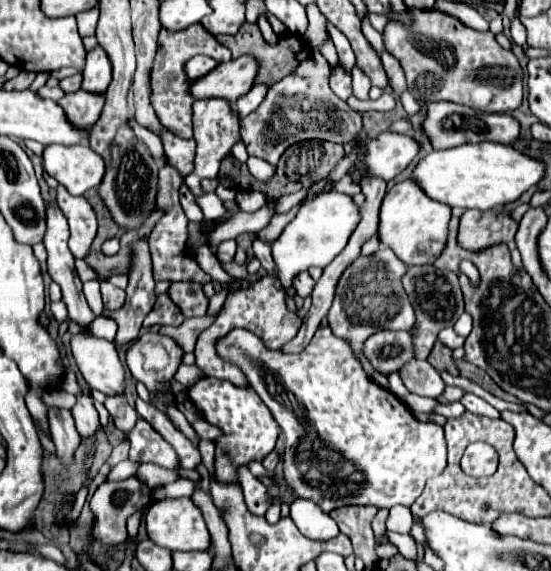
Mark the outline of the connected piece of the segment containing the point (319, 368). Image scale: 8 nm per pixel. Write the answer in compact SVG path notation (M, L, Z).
M235 328L231 330L229 334L225 334L223 338L219 338L215 342L215 350L219 354L219 358L223 356L223 360L235 364L237 368L241 368L241 372L245 374L245 378L249 380L249 384L255 388L255 392L263 398L263 402L267 404L267 408L271 410L271 414L275 416L277 424L281 426L283 430L283 436L285 436L285 462L283 462L283 474L285 474L285 482L293 488L293 492L299 496L299 498L305 498L305 500L311 500L315 502L325 514L329 514L331 510L337 510L337 508L343 508L343 506L377 506L377 508L393 508L397 504L403 504L403 506L411 506L415 502L415 498L423 492L425 488L425 482L433 476L439 476L443 472L443 468L447 466L447 442L445 442L445 432L443 432L443 426L437 424L437 422L417 422L411 414L411 410L407 410L407 406L389 390L377 386L377 384L371 384L371 380L367 380L367 374L363 372L361 364L355 360L355 356L351 356L351 348L345 340L339 340L337 336L333 336L329 332L329 328L319 328L311 340L311 344L299 352L299 354L287 354L283 350L271 350L263 344L263 340L259 340L259 336L255 336L253 332L249 330L243 330L243 328Z

